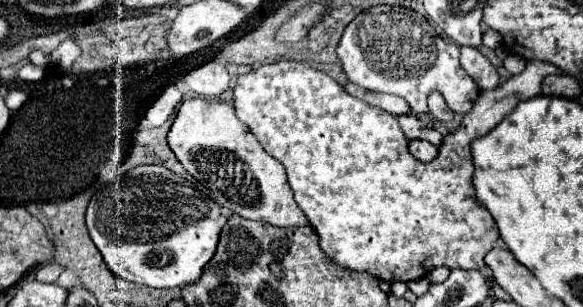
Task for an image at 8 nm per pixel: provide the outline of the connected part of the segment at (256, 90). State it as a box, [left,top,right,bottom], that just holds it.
[235,60,559,284]

